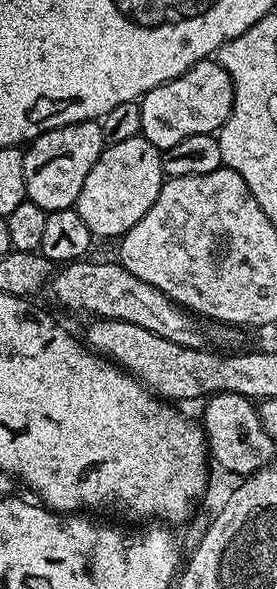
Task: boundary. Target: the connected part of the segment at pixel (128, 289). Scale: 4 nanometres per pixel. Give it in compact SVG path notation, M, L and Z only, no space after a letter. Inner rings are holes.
M89 260L70 261L54 272L47 293L53 296L55 304L74 309L77 313L93 313L89 315L97 319L135 323L135 327L155 331L155 335L163 335L163 339L171 339L171 343L179 343L179 347L206 348L207 337L203 329L170 297L151 287L151 283L135 279L135 275L131 275L131 271L124 269L116 260Z

